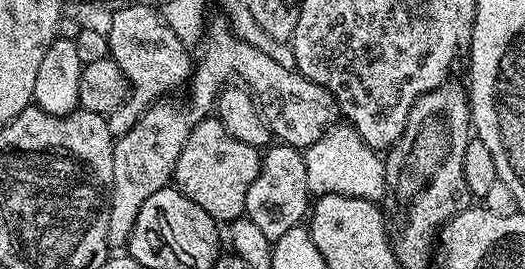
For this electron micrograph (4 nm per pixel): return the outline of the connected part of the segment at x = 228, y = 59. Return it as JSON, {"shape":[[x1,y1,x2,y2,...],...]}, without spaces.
{"shape":[[230,20,215,21,212,25,210,22,198,49,197,60,191,71,191,80,185,89,187,101,171,101,175,99,156,101,143,112,141,119,137,119,137,123,133,123,133,127,129,127,129,131,125,131,125,135,114,138,113,187,111,188,109,231,107,232,107,243,112,250,119,251,126,246,129,235,133,231,133,223,137,223,137,215,141,212,141,207,145,207,145,199,149,199,153,191,161,191,172,184,175,164,181,155,181,147,185,147,185,139,189,139,192,127,216,108,219,94,228,83,236,79,242,82,251,96,255,98,258,112,260,114,263,112,268,127,279,136,276,138,282,144,291,145,295,149,306,151,310,145,317,143,317,139,321,139,321,135,335,128,340,120,339,104,335,102,335,96,328,89,321,87,321,83,313,83,305,79,294,67,287,70,277,58,270,57,272,54,268,50,258,49,256,45,250,45,248,41,242,40,235,32]]}

